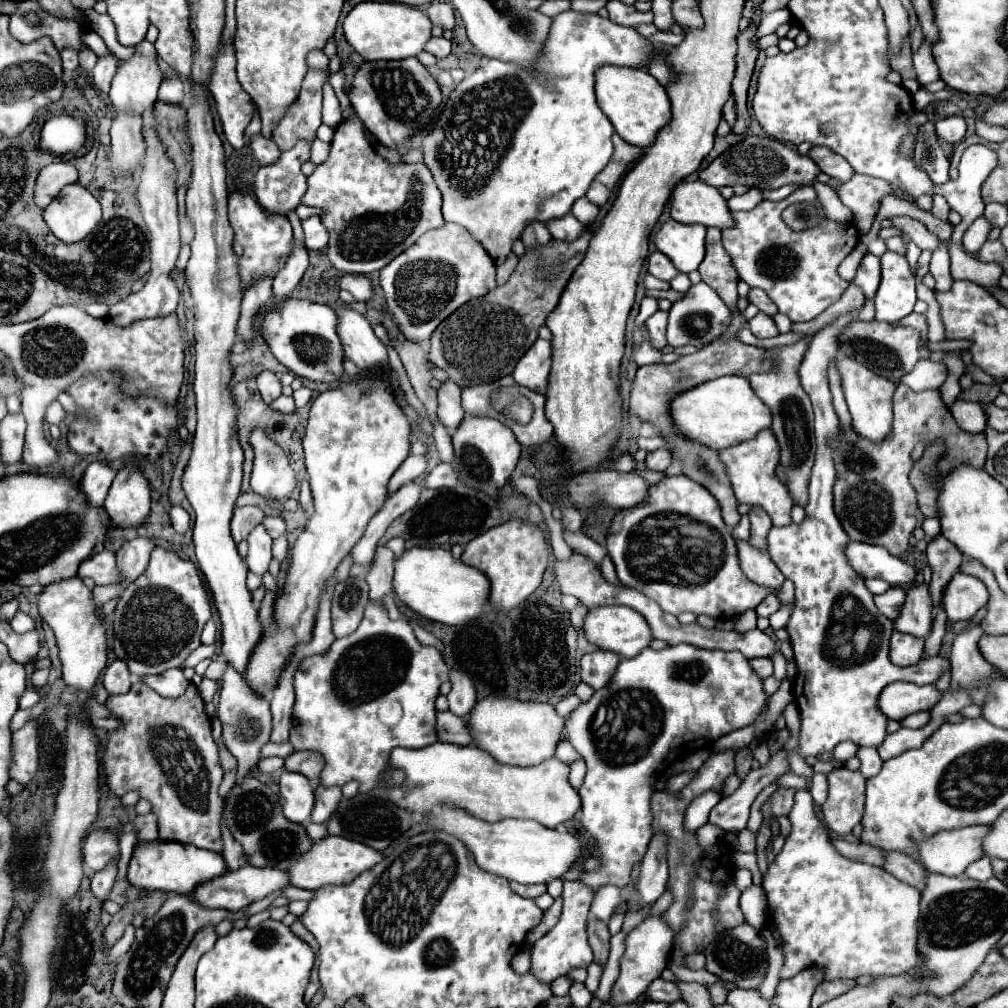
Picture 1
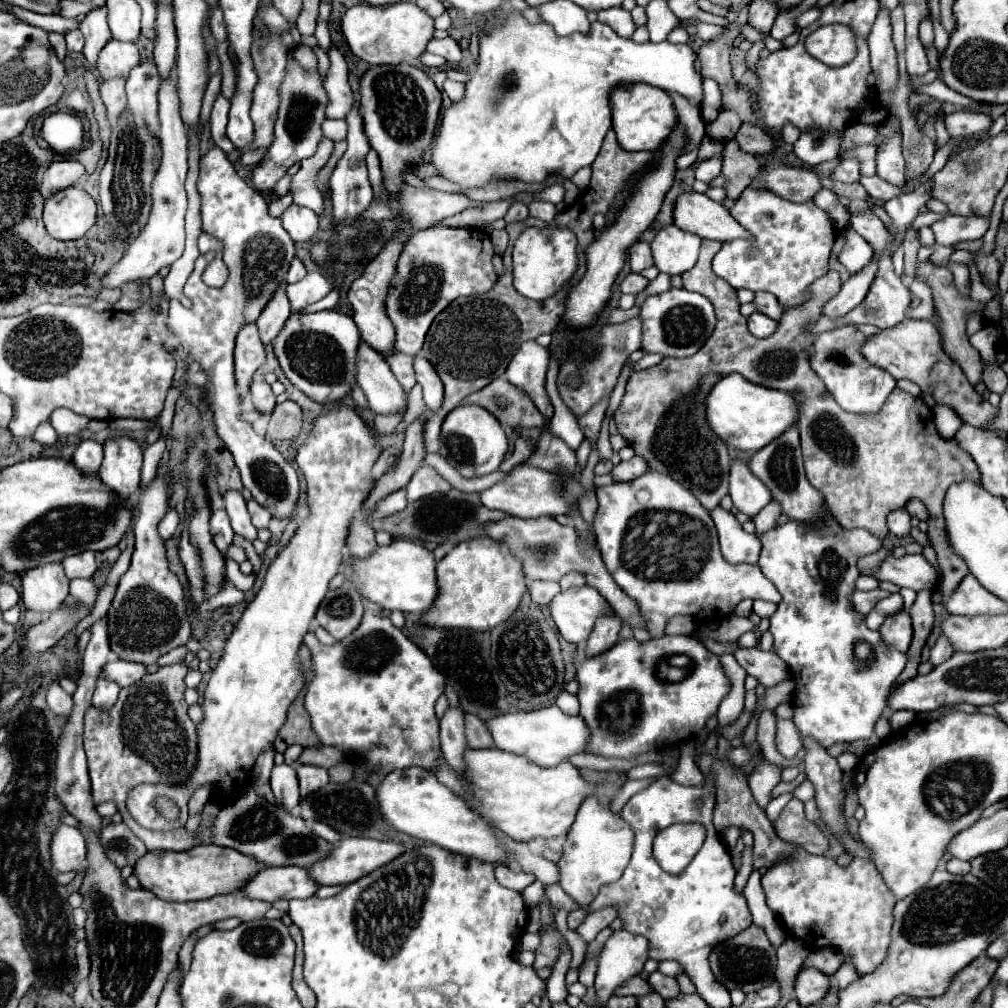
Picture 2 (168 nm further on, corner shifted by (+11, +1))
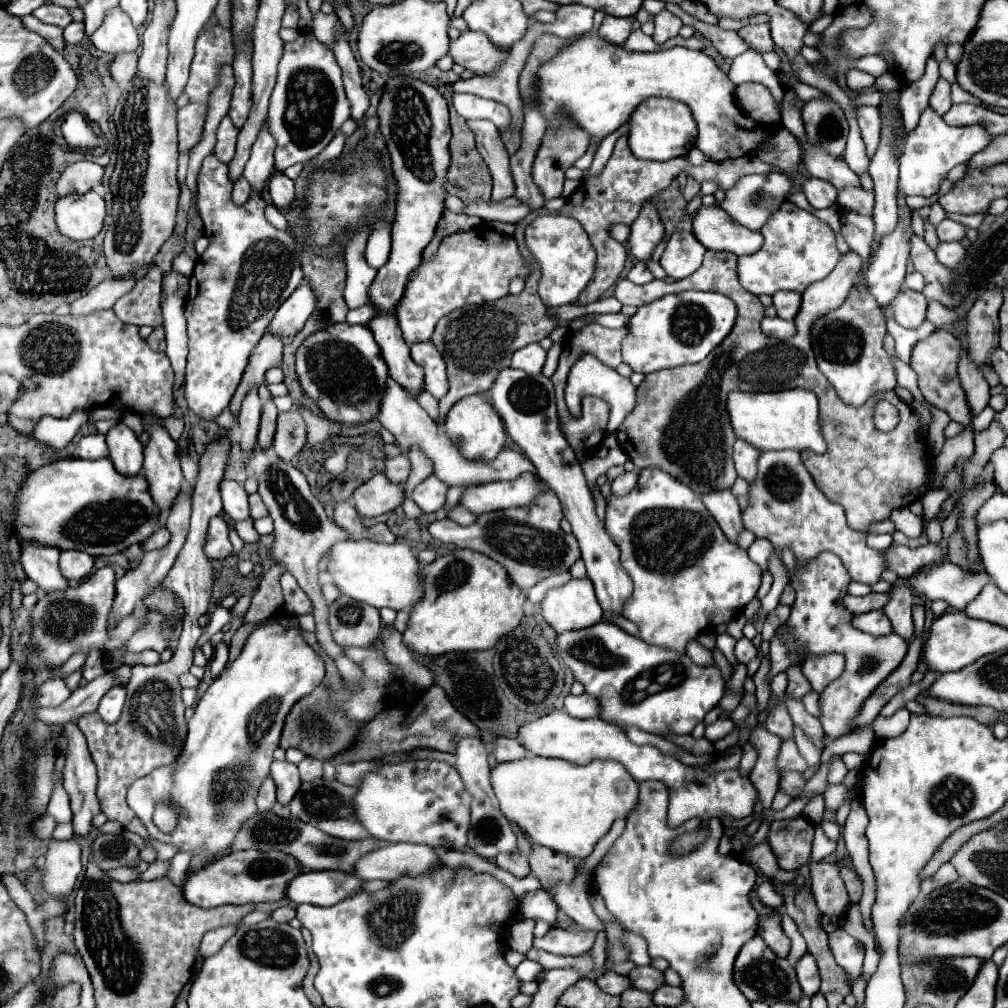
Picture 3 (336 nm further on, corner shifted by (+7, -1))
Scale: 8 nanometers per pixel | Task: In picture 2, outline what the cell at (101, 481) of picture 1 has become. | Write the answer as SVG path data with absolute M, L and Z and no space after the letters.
M82 440L72 456L72 462L76 468L80 468L84 474L94 474L100 468L102 462L102 444L96 440Z

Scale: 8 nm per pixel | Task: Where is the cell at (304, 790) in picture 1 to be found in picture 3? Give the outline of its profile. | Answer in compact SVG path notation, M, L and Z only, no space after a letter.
M272 762L270 776L276 782L276 798L280 804L290 804L290 800L296 796L296 792L302 786L298 766L290 762Z

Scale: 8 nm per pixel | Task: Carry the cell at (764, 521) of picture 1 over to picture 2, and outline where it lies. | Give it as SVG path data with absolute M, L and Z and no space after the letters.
M742 460L732 462L730 496L734 506L748 516L756 516L772 500L768 488L750 472L748 464Z

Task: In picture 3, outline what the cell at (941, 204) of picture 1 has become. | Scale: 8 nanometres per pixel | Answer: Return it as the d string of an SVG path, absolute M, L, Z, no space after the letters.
M942 220L936 228L940 242L960 242L962 238L966 238L966 226L952 222L952 220Z

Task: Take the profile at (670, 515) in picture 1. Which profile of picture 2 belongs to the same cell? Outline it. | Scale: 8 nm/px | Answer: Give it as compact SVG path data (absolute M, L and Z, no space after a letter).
M648 470L644 476L626 484L608 484L596 488L598 512L594 520L594 532L598 536L598 546L602 560L624 592L640 604L640 616L648 620L648 632L652 638L664 636L664 628L672 616L692 616L696 620L708 620L714 614L728 616L736 604L744 598L780 602L780 592L774 584L760 572L758 564L752 570L744 570L740 564L728 564L720 554L718 534L708 510L676 480L664 476L662 472Z

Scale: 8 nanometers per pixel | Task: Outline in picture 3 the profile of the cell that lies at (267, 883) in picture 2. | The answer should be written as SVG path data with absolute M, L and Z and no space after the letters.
M300 872L288 886L288 900L294 904L314 904L314 906L332 906L344 898L350 898L360 892L362 880L348 872Z

